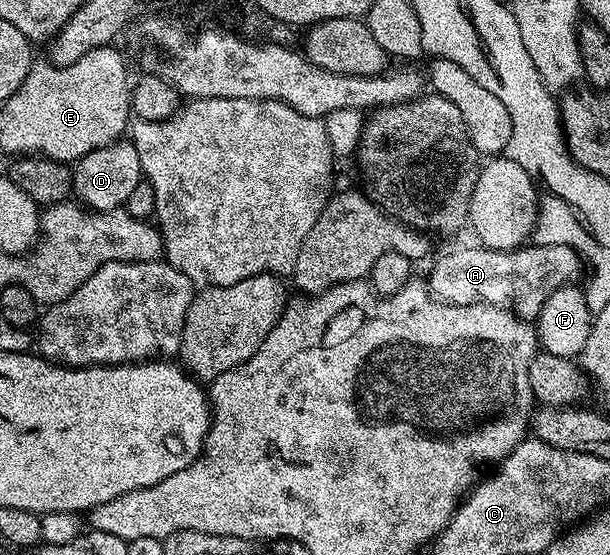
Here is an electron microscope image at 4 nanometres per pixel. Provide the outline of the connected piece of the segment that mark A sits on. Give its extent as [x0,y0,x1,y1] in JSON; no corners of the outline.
[426,244,581,320]

